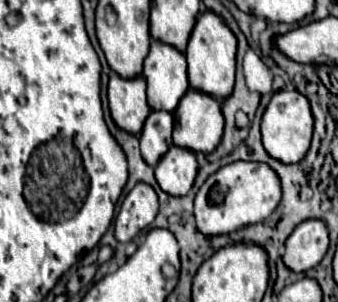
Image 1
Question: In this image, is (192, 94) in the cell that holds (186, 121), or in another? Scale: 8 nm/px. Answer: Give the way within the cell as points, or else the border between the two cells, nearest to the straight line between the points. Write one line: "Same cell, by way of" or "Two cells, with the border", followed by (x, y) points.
Same cell, by way of (187, 108)

